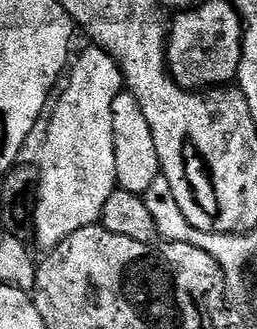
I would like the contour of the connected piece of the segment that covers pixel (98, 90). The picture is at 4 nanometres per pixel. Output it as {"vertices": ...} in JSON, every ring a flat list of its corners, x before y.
{"vertices":[[88,48,82,51,78,61,76,58,72,62,69,82,67,77,57,106,56,101,52,106,53,118,45,133,45,146,41,149,41,183,37,186,31,237,44,251,52,251,75,231,98,224,103,215,103,206,119,187,115,175,111,106,123,91,121,69,107,51]]}

